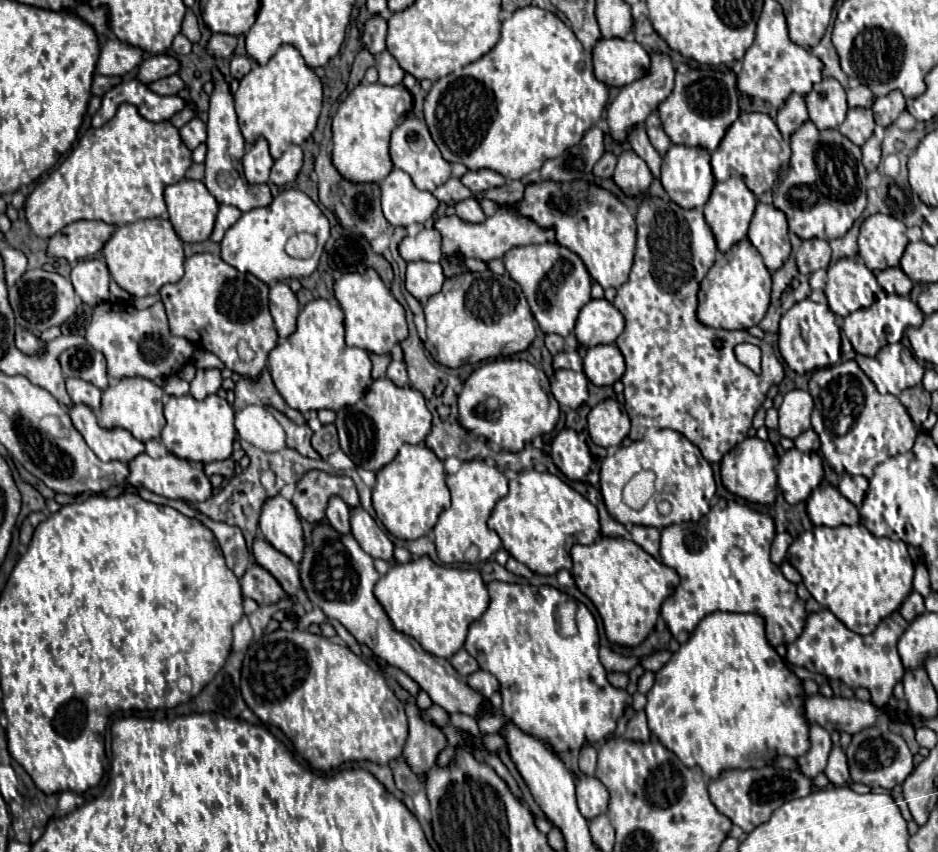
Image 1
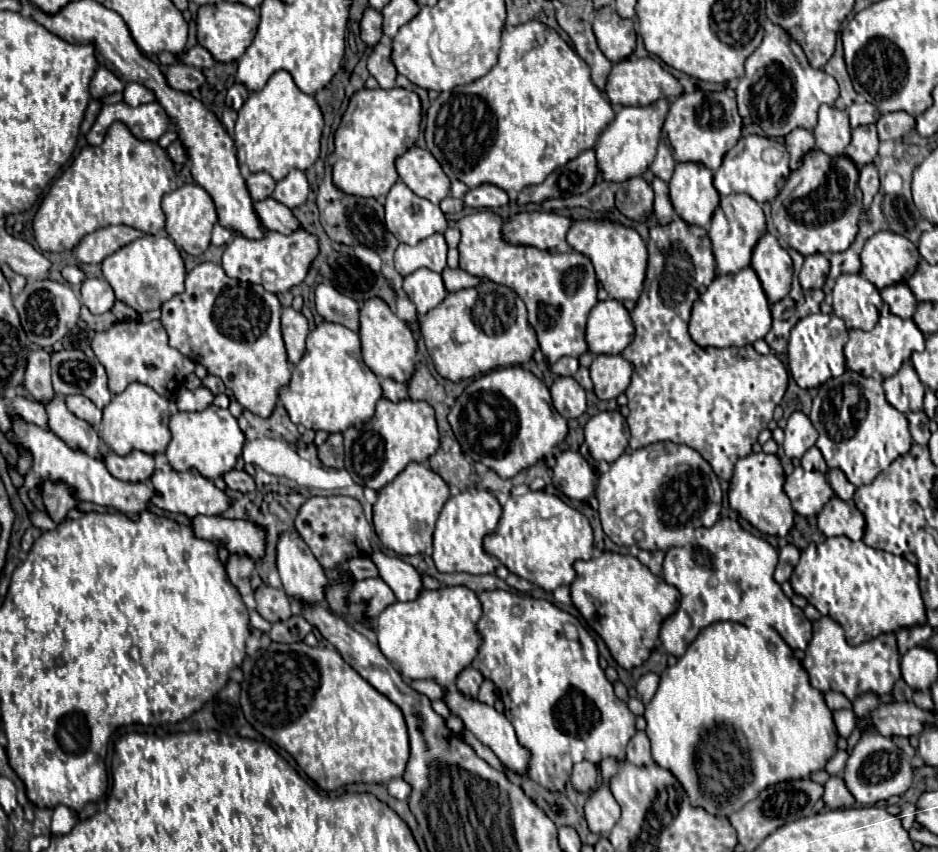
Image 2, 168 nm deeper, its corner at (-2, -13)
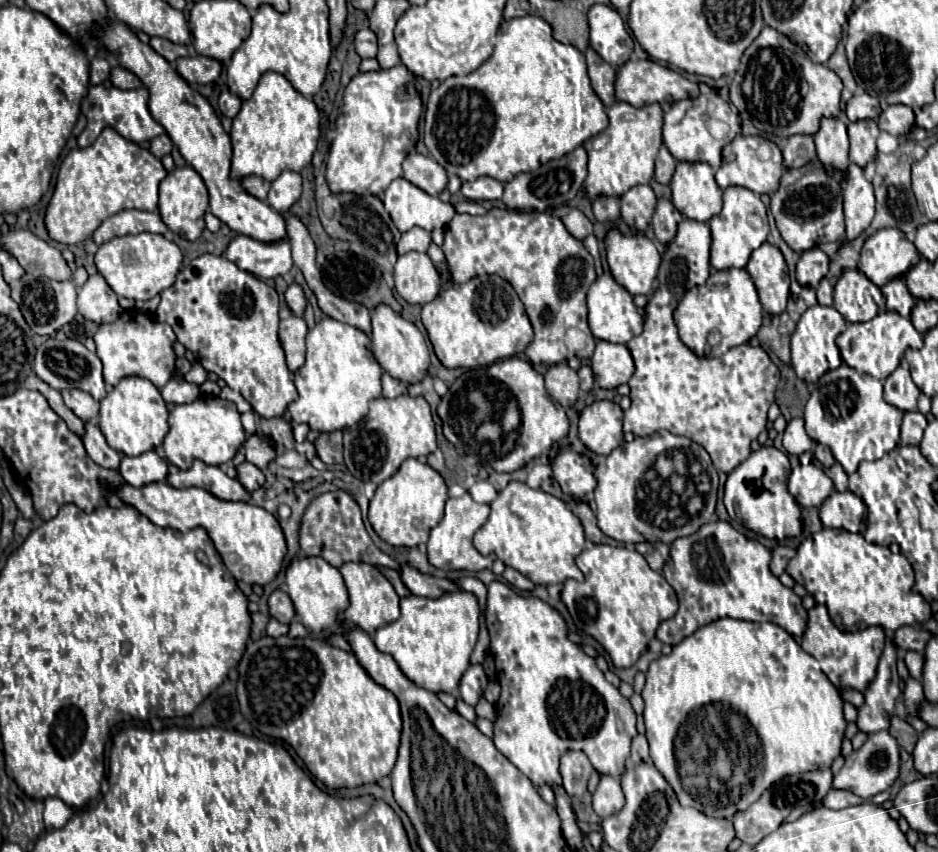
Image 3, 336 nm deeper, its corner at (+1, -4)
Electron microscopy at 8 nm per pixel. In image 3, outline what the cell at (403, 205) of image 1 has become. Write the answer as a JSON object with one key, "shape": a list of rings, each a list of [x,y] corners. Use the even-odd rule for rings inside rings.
{"shape":[[[396,178],[388,186],[384,192],[384,208],[400,232],[408,232],[414,226],[424,230],[444,228],[456,214],[452,204],[430,196],[406,178]]]}

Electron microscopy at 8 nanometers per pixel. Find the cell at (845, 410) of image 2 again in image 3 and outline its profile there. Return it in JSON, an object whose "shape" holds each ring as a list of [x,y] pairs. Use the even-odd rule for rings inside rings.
{"shape":[[[844,362],[836,370],[828,370],[816,382],[804,410],[808,436],[818,444],[828,446],[846,474],[854,474],[860,462],[878,460],[898,446],[902,416],[902,410],[884,402],[880,380],[848,368]]]}

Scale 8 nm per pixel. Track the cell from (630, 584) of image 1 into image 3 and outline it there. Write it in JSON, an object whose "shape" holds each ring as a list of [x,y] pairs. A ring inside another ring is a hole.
{"shape":[[[596,544],[578,554],[576,566],[586,580],[566,580],[562,588],[562,602],[574,624],[608,650],[616,668],[632,666],[654,638],[658,624],[676,614],[678,600],[674,588],[660,572],[654,572],[648,566],[642,554],[624,546]]]}

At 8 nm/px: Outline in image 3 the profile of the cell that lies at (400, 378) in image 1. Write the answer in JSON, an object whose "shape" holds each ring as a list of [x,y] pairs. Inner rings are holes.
{"shape":[[[382,372],[382,394],[386,398],[396,398],[400,394],[406,394],[406,384],[398,378],[392,378],[388,372]]]}

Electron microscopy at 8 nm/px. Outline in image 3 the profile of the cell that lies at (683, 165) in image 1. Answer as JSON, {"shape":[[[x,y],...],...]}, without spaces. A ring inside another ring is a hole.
{"shape":[[[678,162],[676,172],[670,182],[672,202],[680,210],[682,216],[698,222],[708,222],[712,216],[722,210],[722,190],[714,180],[714,170],[704,162]]]}

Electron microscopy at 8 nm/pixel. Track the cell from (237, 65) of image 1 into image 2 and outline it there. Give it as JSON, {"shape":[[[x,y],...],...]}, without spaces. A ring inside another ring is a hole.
{"shape":[[[233,85],[229,91],[227,91],[227,95],[229,95],[229,99],[231,99],[231,107],[235,109],[235,111],[239,111],[241,109],[241,105],[245,103],[245,99],[249,97],[249,91],[245,89],[245,85]]]}

